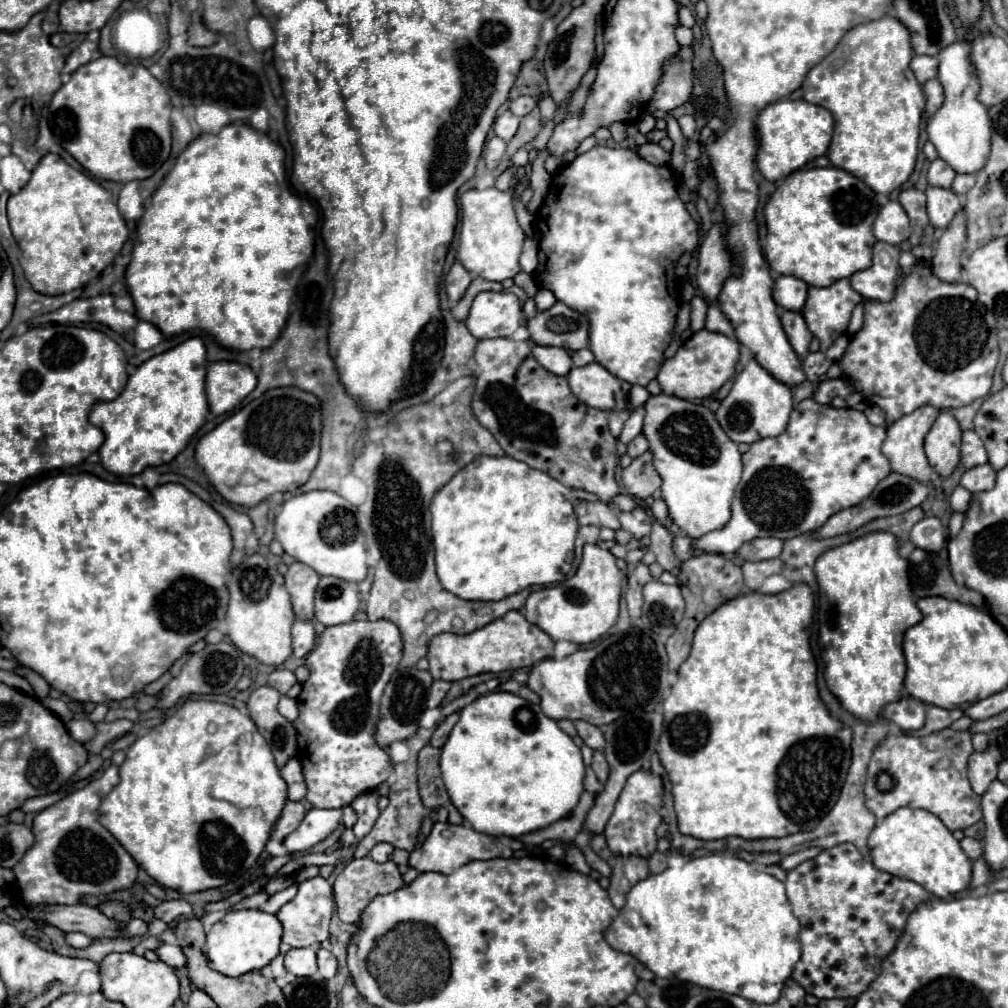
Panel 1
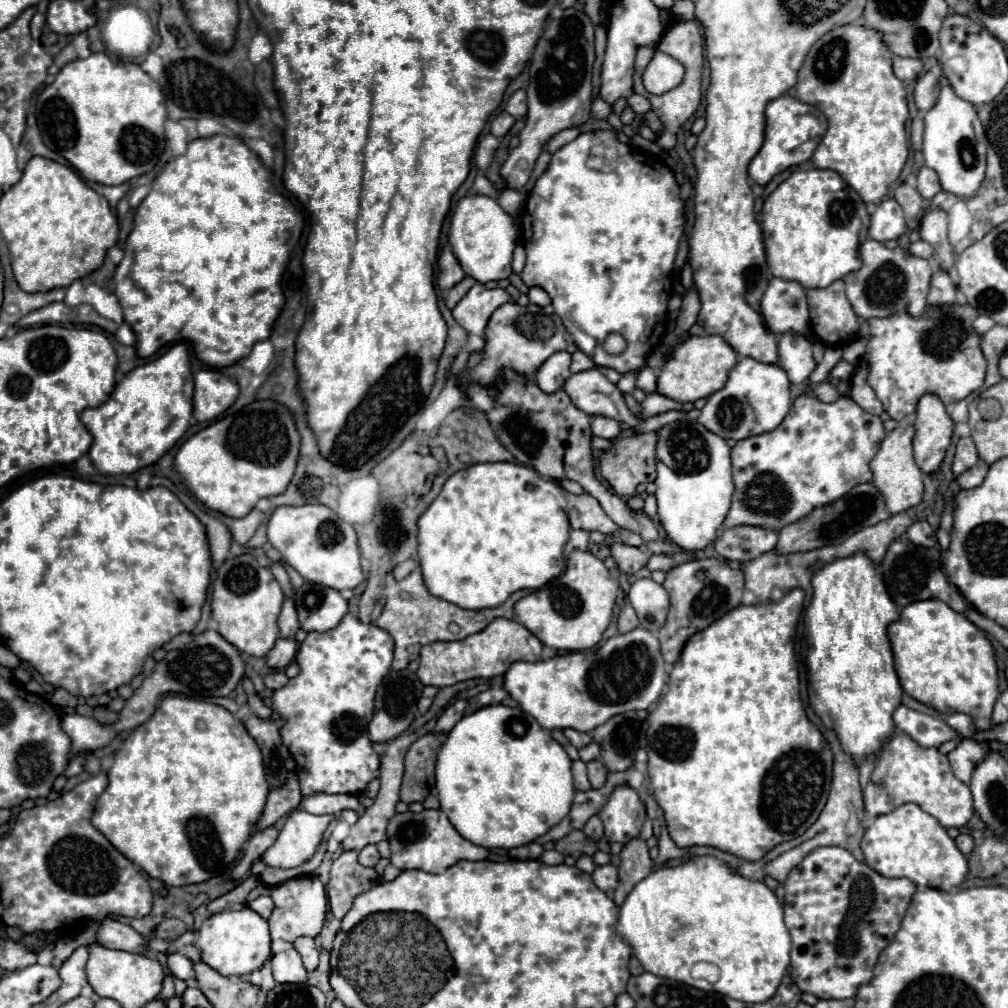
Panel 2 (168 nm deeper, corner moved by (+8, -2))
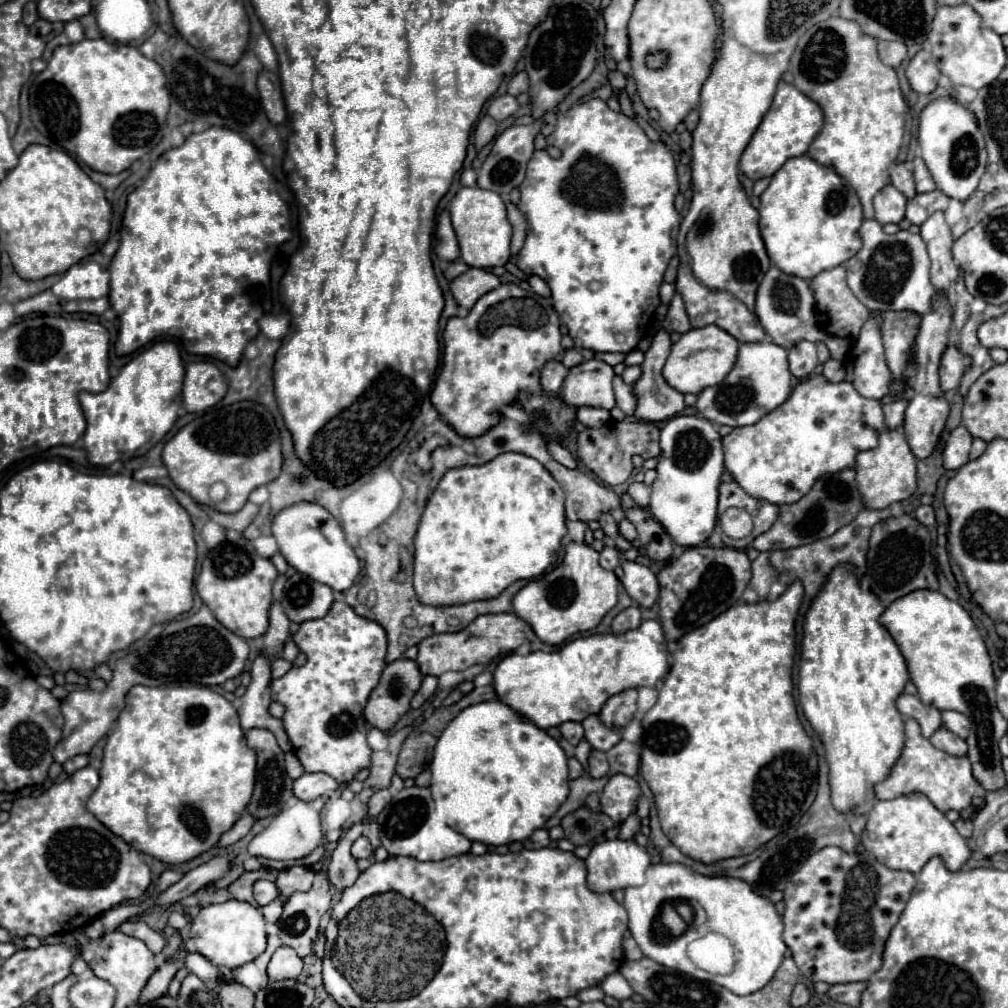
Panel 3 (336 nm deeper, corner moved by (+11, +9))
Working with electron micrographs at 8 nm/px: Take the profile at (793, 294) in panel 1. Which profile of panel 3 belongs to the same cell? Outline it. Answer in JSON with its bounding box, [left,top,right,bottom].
[755,267,851,361]

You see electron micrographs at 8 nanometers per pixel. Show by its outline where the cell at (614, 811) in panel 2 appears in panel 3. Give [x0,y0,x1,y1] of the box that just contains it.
[601,775,641,823]

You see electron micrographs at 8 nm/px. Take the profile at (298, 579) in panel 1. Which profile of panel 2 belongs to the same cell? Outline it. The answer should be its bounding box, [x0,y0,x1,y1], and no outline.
[278,598,300,638]

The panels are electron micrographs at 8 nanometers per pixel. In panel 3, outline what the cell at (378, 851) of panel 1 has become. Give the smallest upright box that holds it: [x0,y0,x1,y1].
[351,837,373,859]

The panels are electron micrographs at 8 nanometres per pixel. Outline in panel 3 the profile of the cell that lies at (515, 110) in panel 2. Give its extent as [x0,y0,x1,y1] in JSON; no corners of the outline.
[507,71,529,97]

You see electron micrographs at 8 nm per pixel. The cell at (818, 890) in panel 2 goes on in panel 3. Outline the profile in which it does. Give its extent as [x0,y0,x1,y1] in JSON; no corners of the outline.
[783,847,915,983]

